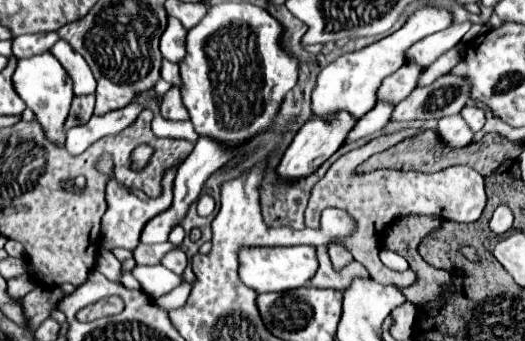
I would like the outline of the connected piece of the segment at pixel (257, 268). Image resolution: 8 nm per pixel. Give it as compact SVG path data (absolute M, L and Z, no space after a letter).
M241 247L239 249L239 279L255 293L289 291L307 285L317 271L315 247Z

